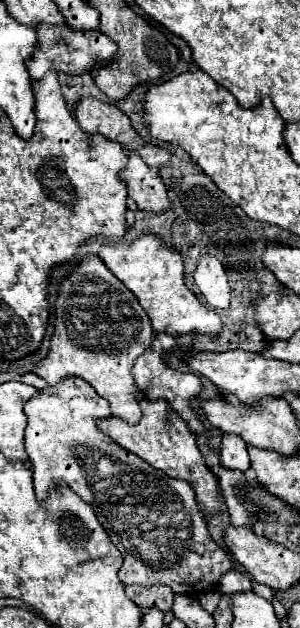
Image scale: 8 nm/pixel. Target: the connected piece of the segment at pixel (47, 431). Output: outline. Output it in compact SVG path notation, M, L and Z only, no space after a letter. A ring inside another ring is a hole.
M67 378L61 386L39 390L39 394L25 404L25 414L27 414L25 450L33 466L37 500L45 502L51 490L69 486L75 494L79 494L85 502L89 502L101 526L109 534L111 542L117 546L117 550L123 556L119 578L125 584L143 584L143 586L165 584L173 590L173 594L187 594L193 598L199 598L205 592L219 586L219 578L231 570L231 558L209 536L205 516L193 498L193 490L189 490L187 482L161 474L159 470L151 468L145 460L113 444L111 438L99 430L97 420L111 418L109 402L105 402L105 398L95 394L95 390L85 380Z

